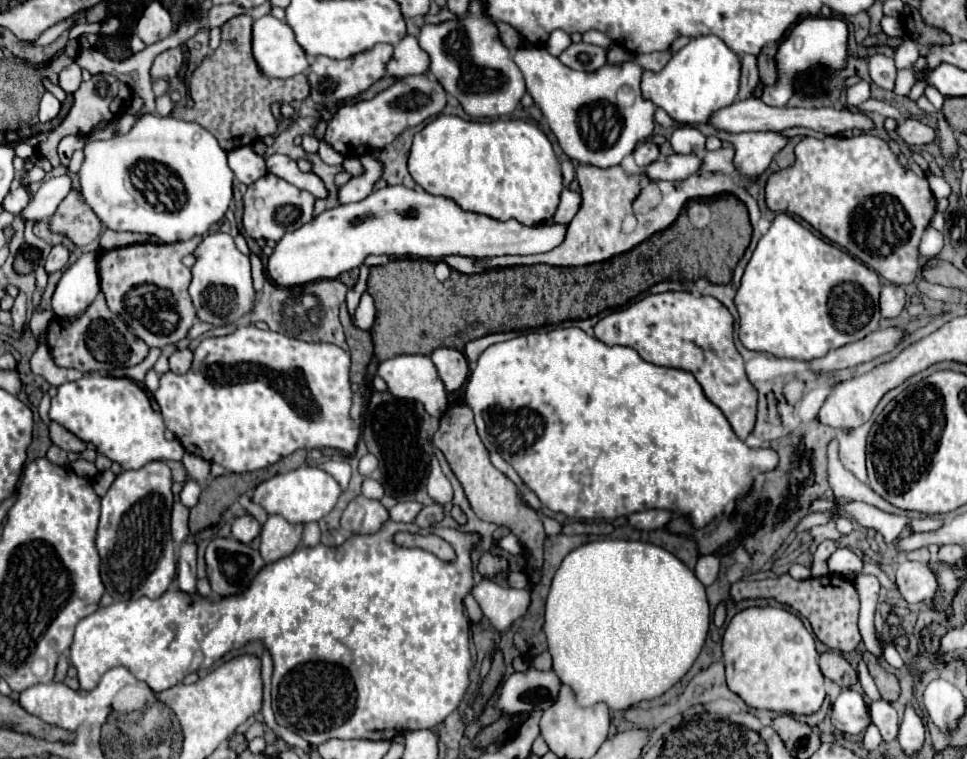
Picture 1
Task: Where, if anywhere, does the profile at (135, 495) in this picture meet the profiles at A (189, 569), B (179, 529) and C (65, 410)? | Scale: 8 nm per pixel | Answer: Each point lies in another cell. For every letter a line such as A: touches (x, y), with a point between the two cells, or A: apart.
A: touches (176, 564)
B: touches (169, 525)
C: touches (146, 464)

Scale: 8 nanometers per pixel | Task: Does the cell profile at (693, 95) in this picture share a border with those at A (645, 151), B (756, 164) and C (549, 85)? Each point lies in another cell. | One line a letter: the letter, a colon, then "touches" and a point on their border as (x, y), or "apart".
A: apart
B: touches (697, 123)
C: touches (641, 92)

